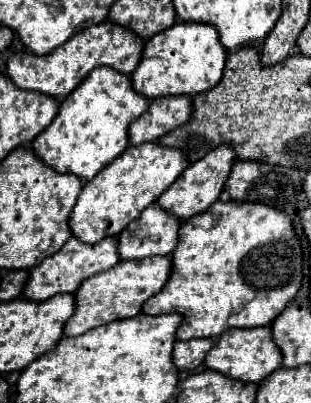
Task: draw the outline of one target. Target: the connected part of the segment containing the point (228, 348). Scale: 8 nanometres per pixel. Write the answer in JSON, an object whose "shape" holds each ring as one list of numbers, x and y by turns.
{"shape":[[269,326,265,328,229,328,225,330,215,346,205,356,205,366,219,374,225,374,233,380,255,382,265,380,273,370,281,366,281,354,273,348,273,340,269,340]]}

